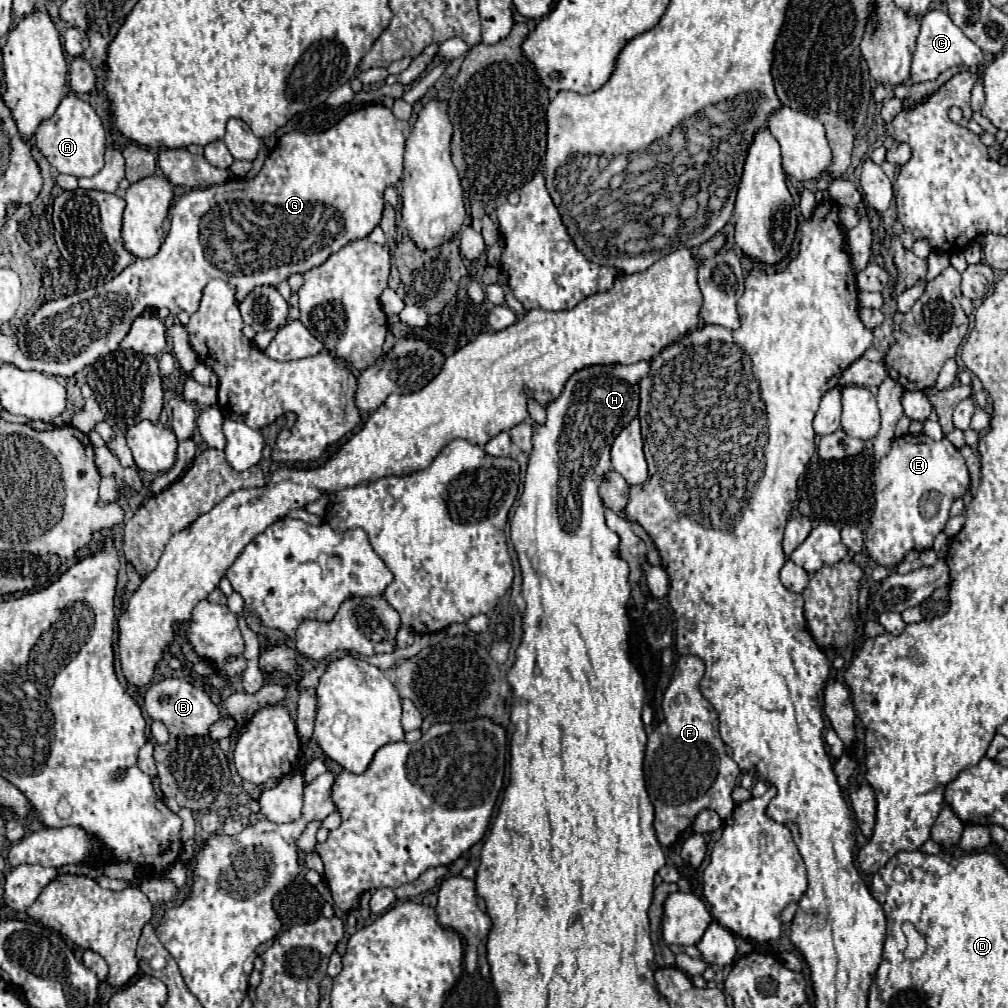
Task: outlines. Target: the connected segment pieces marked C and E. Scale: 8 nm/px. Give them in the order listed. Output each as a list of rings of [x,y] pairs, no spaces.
[[[927,11],[921,19],[921,33],[917,37],[917,49],[913,53],[913,65],[911,65],[911,81],[923,83],[937,79],[937,75],[949,67],[955,65],[969,65],[977,67],[983,61],[983,51],[949,19],[945,11]]]
[[[923,433],[921,435],[903,435],[903,437],[895,439],[889,455],[879,461],[879,467],[875,473],[875,507],[873,507],[871,525],[865,533],[867,535],[865,547],[867,547],[869,555],[873,557],[873,561],[883,567],[897,567],[911,549],[915,549],[915,551],[931,549],[933,539],[947,525],[947,515],[949,515],[953,501],[963,497],[965,491],[969,489],[969,485],[971,485],[971,481],[969,481],[969,469],[965,465],[965,459],[963,459],[961,451],[949,439],[943,437],[941,441],[933,441],[931,437],[927,437]]]

